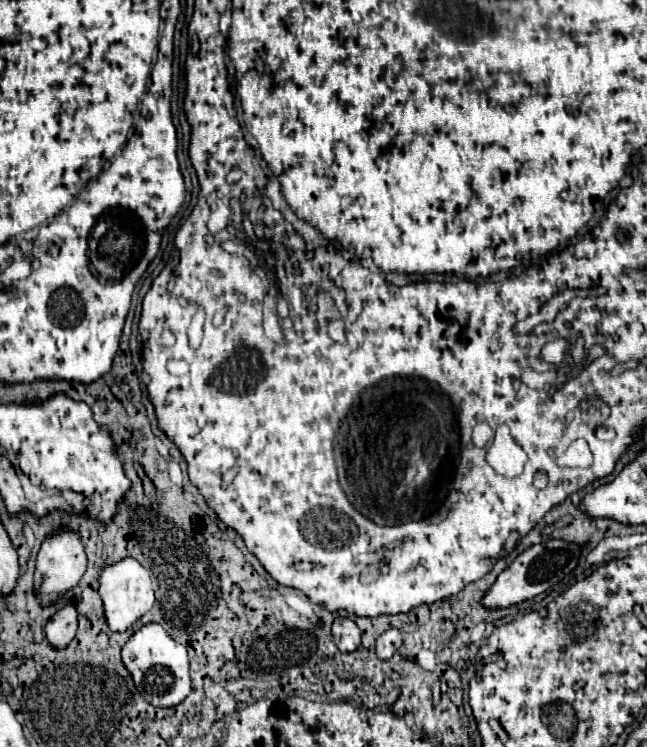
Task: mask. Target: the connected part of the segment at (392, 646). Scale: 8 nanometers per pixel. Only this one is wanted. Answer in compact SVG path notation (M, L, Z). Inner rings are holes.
M396 628L384 632L378 640L376 640L376 654L382 660L390 660L394 652L398 652L398 648L402 646L402 636Z

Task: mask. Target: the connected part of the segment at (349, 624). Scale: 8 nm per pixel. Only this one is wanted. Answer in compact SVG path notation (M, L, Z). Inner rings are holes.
M336 618L332 624L332 638L340 652L354 652L360 646L360 630L350 618Z

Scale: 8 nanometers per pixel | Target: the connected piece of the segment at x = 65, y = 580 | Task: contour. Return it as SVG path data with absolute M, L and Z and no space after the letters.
M60 526L60 530L56 534L46 536L46 540L42 542L40 552L38 552L36 572L34 572L34 584L36 584L36 590L42 598L42 602L44 604L56 602L66 590L74 588L80 582L80 578L84 576L86 566L88 566L86 550L84 550L84 544L82 544L82 538L78 532L70 530L68 526Z

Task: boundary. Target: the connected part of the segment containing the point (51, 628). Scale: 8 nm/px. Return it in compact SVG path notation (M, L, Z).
M68 602L48 620L46 638L52 646L62 648L74 638L76 628L78 628L78 612L76 612L76 606L72 602Z

